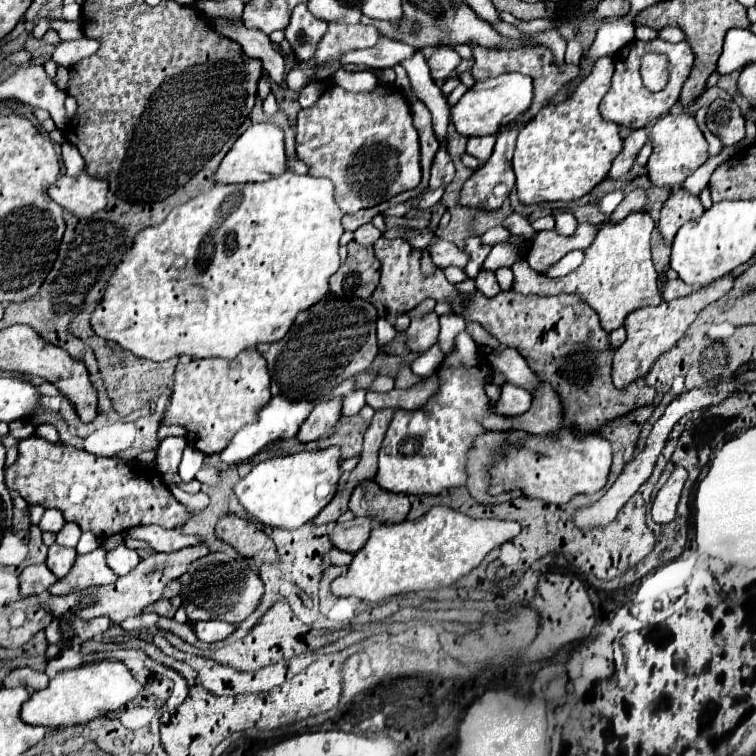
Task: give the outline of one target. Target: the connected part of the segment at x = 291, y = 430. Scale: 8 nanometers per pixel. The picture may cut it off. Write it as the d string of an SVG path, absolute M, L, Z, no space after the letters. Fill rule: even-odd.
M283 396L271 398L269 404L261 408L259 420L255 424L249 424L245 428L241 428L241 432L237 432L237 436L229 442L229 446L219 454L221 460L227 466L239 464L239 462L251 460L257 452L261 452L269 444L275 444L279 440L291 440L291 438L295 438L295 434L299 432L299 426L309 416L313 406L315 406L314 402L287 402L287 398L283 398Z

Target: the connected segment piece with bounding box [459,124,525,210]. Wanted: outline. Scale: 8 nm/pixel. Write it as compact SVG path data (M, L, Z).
M511 124L509 128L505 128L497 134L497 144L495 144L491 158L483 166L479 166L473 172L473 176L463 184L461 200L459 200L461 204L475 206L475 208L481 208L481 210L497 210L505 202L505 198L509 196L509 192L515 186L515 174L513 174L513 168L511 168L511 154L513 154L515 140L517 140L521 128L525 128L525 124Z

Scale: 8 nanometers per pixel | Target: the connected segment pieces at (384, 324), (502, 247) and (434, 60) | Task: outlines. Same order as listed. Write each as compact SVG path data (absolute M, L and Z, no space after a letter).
M379 318L379 320L377 320L377 342L379 342L379 348L391 344L391 342L395 340L395 336L397 336L395 326L393 326L389 320Z
M501 242L493 246L493 250L489 252L489 256L483 262L483 268L495 272L501 266L511 266L513 262L525 258L525 254L527 254L527 248L523 248L523 244L517 246L513 242Z
M449 46L435 48L433 56L429 58L429 68L431 68L433 80L445 80L447 76L451 76L451 72L455 72L459 62L461 62L461 56L453 48L449 48Z

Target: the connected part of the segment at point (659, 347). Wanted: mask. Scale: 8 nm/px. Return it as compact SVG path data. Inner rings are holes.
M723 276L721 280L717 280L717 286L705 286L705 288L699 288L697 292L693 292L685 298L677 298L677 300L671 300L671 302L661 302L655 308L639 308L639 310L631 312L625 318L627 340L625 340L623 346L617 348L615 358L613 358L613 372L611 372L613 384L617 388L625 388L633 380L643 378L649 372L649 368L653 366L653 362L677 344L677 340L685 334L685 330L697 318L697 314L705 306L709 306L711 302L725 296L731 290L731 286L733 286L733 278Z

